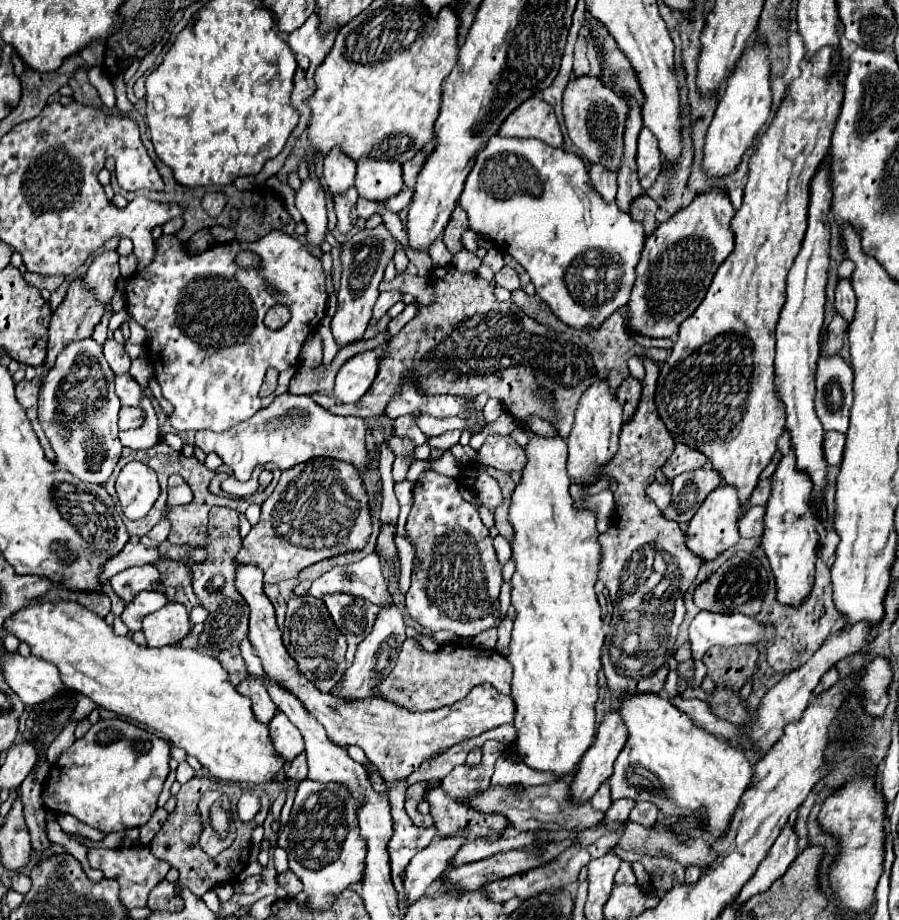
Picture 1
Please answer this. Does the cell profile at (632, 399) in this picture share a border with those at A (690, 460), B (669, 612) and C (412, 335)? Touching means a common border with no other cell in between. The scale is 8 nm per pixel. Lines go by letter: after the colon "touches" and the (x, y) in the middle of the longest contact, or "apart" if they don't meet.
A: apart
B: touches (637, 405)
C: touches (622, 380)

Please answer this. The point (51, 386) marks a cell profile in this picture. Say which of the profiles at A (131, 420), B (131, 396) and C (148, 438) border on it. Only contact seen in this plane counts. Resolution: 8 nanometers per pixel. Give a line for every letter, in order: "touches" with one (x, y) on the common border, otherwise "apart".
A: touches (118, 419)
B: touches (116, 392)
C: touches (120, 440)

